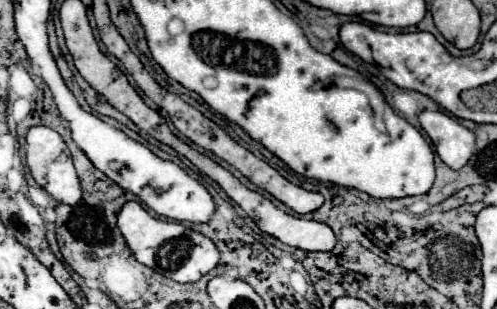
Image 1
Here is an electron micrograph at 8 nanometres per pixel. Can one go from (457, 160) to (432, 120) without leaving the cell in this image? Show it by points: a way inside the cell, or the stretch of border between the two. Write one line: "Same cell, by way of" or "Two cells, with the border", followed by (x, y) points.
Same cell, by way of (447, 139)

